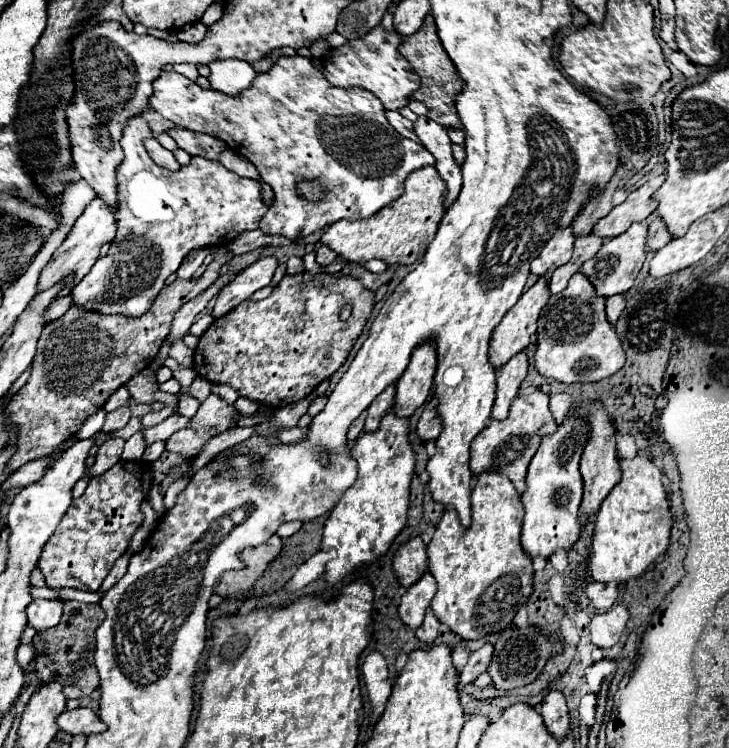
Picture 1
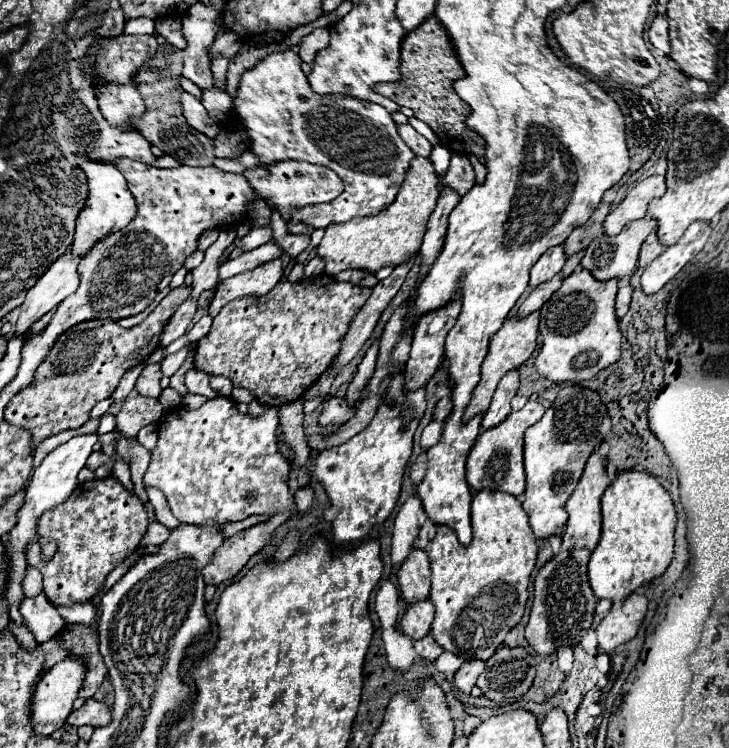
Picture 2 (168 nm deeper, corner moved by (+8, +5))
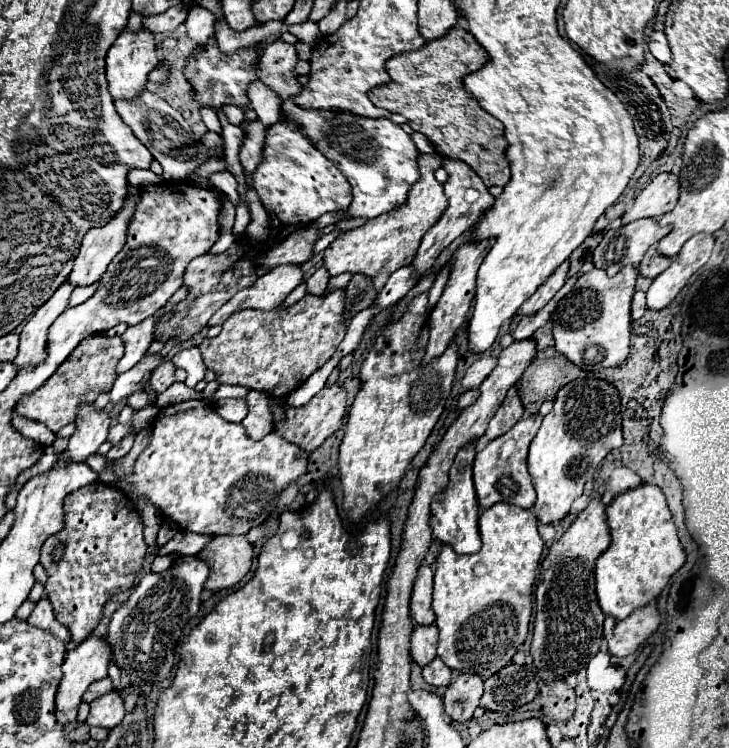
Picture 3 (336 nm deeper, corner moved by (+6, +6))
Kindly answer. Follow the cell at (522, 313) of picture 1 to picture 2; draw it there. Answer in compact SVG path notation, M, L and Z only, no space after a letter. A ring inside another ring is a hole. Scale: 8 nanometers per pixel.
M532 313L528 315L526 319L518 319L516 315L514 317L508 317L504 321L504 327L492 337L490 341L490 349L488 349L488 355L482 363L482 379L480 383L476 385L474 389L474 395L464 411L464 417L462 421L470 421L474 415L484 415L490 407L490 401L492 401L492 395L496 391L496 385L500 383L500 379L508 373L508 371L514 371L518 369L520 365L524 365L528 361L528 357L532 355L532 351L536 349L536 339L538 339L538 313Z

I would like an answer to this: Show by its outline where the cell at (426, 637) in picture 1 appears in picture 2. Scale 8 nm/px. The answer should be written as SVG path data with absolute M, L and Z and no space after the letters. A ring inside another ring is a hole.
M426 635L420 641L414 641L414 649L416 649L418 657L428 659L428 661L434 661L434 659L438 659L444 653L444 649L432 639L432 635Z

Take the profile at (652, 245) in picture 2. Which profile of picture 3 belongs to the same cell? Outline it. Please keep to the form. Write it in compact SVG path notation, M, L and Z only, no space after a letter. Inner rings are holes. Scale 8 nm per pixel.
M650 246L646 256L642 258L640 266L638 266L638 272L642 276L648 276L648 278L656 278L656 274L660 274L662 270L666 270L666 266L670 266L670 258L658 254L656 246Z

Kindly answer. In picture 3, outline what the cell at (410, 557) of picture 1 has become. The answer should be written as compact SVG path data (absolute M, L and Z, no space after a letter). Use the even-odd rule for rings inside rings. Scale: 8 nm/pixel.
M420 564L418 576L414 580L412 598L410 598L410 614L416 624L432 624L434 610L432 610L432 578L434 572L428 564Z

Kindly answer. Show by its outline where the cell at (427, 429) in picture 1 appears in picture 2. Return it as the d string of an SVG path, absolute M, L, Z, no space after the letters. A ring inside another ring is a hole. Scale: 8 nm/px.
M442 397L434 409L434 419L436 421L446 421L452 413L452 399L450 397Z

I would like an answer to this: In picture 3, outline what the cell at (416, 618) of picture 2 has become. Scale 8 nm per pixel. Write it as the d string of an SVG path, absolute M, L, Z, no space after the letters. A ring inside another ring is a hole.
M416 624L410 636L410 654L412 660L418 666L424 666L426 662L430 662L430 658L436 656L436 644L438 644L438 626L436 624Z

